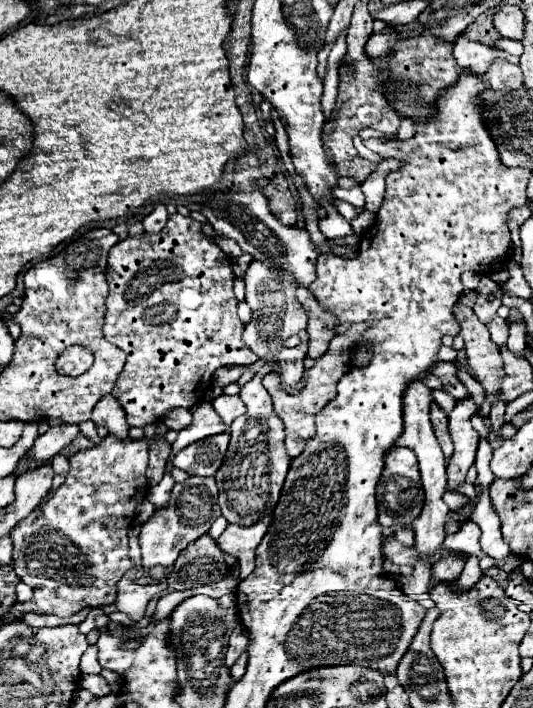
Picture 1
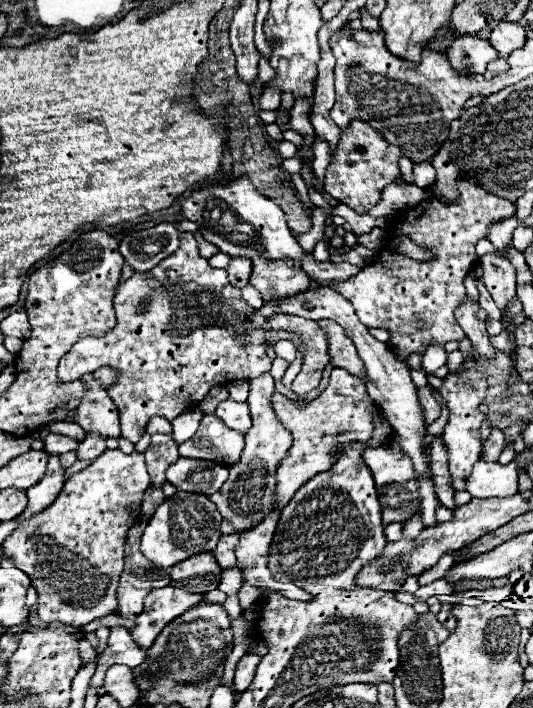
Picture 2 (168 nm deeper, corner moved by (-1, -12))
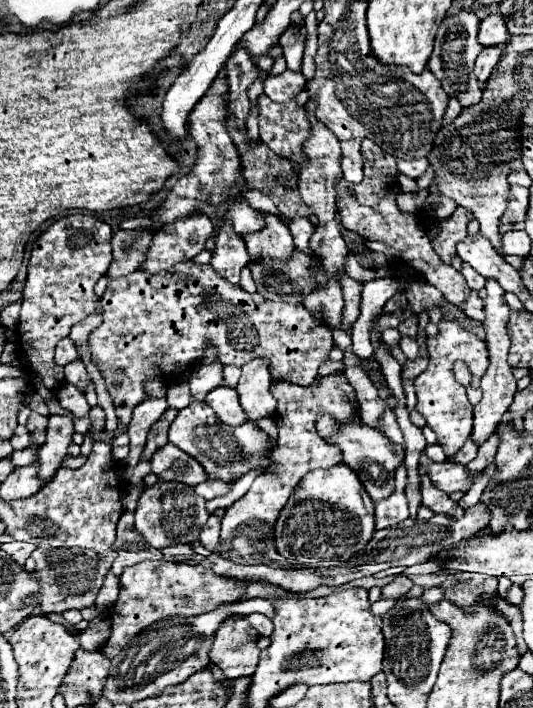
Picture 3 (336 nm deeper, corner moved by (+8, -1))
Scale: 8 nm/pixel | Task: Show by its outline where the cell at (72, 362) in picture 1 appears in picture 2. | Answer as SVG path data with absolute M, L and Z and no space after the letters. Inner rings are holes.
M181 232L181 246L171 256L167 256L163 264L157 264L155 268L151 268L151 272L135 272L131 278L121 280L115 290L113 306L117 312L117 326L101 338L83 338L81 342L77 342L61 358L57 376L63 382L73 382L79 380L83 374L95 372L101 366L117 368L121 376L117 384L111 386L109 398L115 402L121 416L121 436L131 440L133 444L143 436L145 426L153 416L173 420L175 416L195 408L213 386L223 386L233 380L253 380L269 372L271 360L267 358L261 342L265 340L265 330L271 326L275 330L283 328L299 334L307 346L303 368L291 386L297 396L305 396L315 390L319 386L323 368L327 366L327 338L317 322L289 314L273 314L263 328L253 328L249 324L253 308L243 302L239 288L231 286L227 272L209 266L207 258L199 254L197 242L191 232Z

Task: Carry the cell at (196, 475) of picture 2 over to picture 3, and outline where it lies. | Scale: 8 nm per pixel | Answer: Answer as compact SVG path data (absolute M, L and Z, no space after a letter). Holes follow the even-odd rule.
M172 443L158 449L158 453L154 453L150 463L152 463L152 473L160 481L180 481L192 487L206 481L202 465L194 461L188 453L174 447Z

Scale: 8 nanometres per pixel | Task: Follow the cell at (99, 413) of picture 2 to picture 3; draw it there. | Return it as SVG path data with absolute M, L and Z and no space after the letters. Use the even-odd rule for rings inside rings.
M74 361L74 363L66 365L64 367L64 377L65 382L74 385L74 387L78 387L80 391L86 391L86 387L90 383L90 377L88 377L82 361Z

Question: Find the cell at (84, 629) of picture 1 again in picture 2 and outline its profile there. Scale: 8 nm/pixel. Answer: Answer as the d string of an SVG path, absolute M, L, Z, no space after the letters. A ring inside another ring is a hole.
M83 637L79 640L79 651L82 659L82 666L95 659L97 656L96 651L91 646L91 644Z

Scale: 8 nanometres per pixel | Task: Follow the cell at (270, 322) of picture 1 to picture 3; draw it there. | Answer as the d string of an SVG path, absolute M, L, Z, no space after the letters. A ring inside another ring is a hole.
M266 213L266 225L258 233L248 233L244 237L250 257L270 257L276 261L286 261L294 251L292 235L284 217Z

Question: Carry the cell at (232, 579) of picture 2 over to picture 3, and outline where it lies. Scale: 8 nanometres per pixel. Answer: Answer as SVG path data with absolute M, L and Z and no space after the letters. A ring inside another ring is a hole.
M252 613L246 617L248 623L260 633L260 637L270 637L272 631L274 631L274 623L266 617L266 615L258 615L258 613Z

